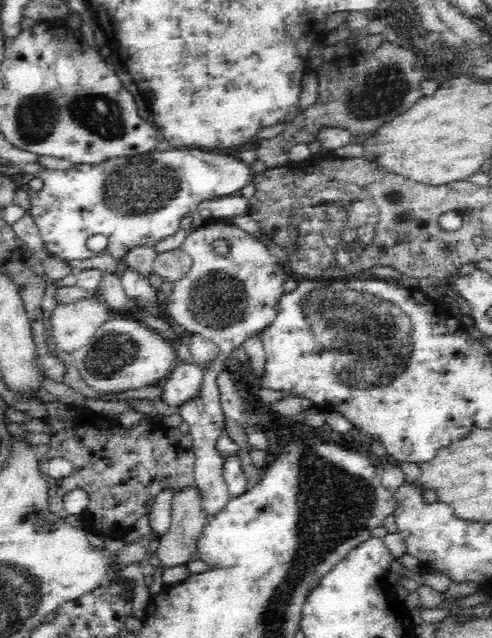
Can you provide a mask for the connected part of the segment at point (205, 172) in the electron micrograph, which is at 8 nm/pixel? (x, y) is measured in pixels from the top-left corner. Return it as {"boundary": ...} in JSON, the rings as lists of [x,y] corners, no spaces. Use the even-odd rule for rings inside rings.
{"boundary":[[[183,146],[182,148],[174,148],[168,151],[146,151],[146,153],[132,153],[126,155],[116,155],[116,157],[106,157],[102,161],[86,162],[84,163],[72,163],[67,166],[66,169],[42,169],[41,171],[34,171],[33,173],[27,173],[23,171],[20,175],[16,176],[18,187],[27,193],[27,215],[34,222],[36,229],[39,230],[39,238],[43,242],[45,248],[54,254],[60,260],[67,261],[86,261],[86,259],[92,259],[94,257],[102,257],[102,255],[108,255],[112,259],[118,260],[124,257],[124,254],[134,249],[148,248],[152,249],[160,241],[164,241],[166,237],[172,237],[172,235],[179,235],[181,233],[180,223],[182,219],[186,219],[188,215],[192,215],[194,211],[198,211],[205,201],[220,199],[223,197],[232,196],[238,189],[242,189],[244,184],[248,182],[252,177],[248,174],[246,164],[240,161],[235,155],[226,156],[222,153],[214,153],[212,149],[202,149],[201,147]],[[38,177],[42,179],[42,189],[33,191],[28,186],[30,179]],[[94,235],[104,235],[108,240],[108,246],[100,253],[95,253],[87,249],[86,242],[89,237]]]}

